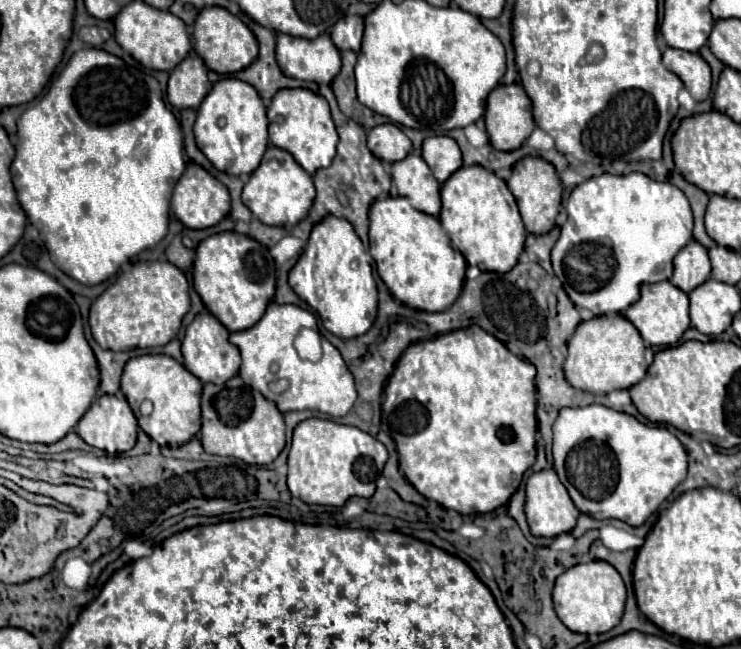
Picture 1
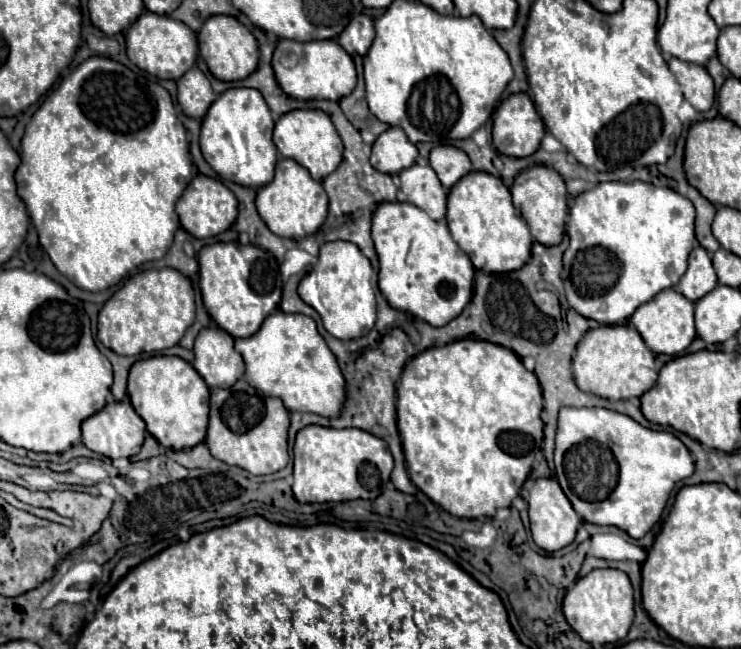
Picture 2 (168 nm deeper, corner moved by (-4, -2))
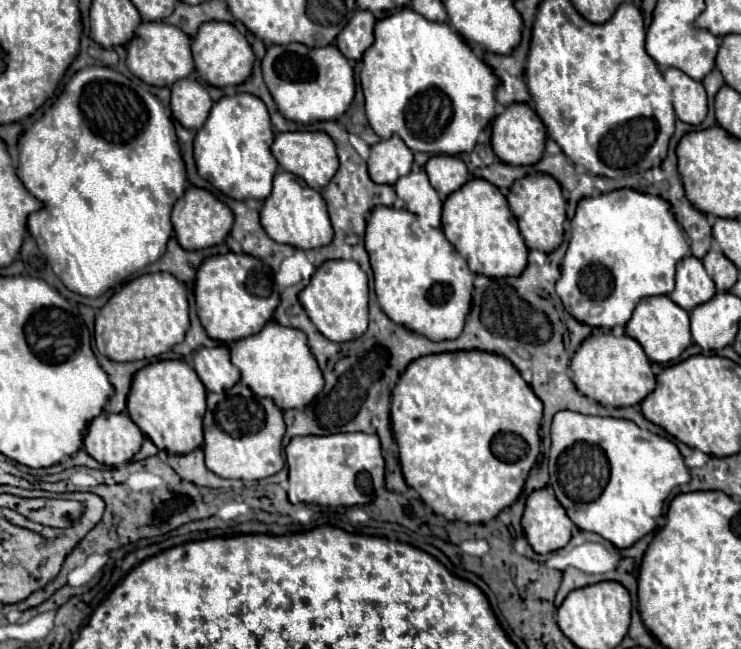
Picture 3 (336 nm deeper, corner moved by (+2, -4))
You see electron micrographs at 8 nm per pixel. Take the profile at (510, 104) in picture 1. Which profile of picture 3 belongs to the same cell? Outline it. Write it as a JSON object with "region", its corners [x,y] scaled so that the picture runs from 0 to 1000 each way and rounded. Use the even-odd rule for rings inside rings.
{"region":[[[711,159],[687,162],[668,186],[665,186],[665,233],[668,239],[687,254],[722,254],[735,236],[735,193],[725,180],[725,174]]]}

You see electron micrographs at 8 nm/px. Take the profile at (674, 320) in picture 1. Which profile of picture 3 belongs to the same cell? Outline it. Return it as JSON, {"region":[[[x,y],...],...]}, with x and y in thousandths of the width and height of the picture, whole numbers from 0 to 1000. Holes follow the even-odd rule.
{"region":[[[900,455],[892,458],[873,458],[868,461],[857,479],[852,495],[846,498],[846,516],[854,519],[873,550],[884,559],[906,559],[916,553],[916,547],[933,532],[933,510],[930,510],[930,482],[908,467]]]}

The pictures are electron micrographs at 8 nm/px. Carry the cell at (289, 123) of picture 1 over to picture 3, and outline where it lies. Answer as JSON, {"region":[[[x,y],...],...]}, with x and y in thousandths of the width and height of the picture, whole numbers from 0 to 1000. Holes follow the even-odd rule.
{"region":[[[398,202],[398,205],[374,205],[371,220],[366,227],[371,245],[377,254],[395,267],[398,273],[409,276],[420,291],[433,294],[455,267],[457,248],[455,248],[455,233],[449,223],[449,214],[436,205],[436,202]]]}

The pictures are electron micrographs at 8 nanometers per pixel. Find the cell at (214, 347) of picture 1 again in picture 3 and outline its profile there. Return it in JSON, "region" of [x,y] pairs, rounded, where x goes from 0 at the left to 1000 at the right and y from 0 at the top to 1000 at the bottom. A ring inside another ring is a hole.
{"region":[[[274,535],[263,544],[263,572],[279,602],[301,606],[323,587],[323,569],[312,559],[306,535]]]}

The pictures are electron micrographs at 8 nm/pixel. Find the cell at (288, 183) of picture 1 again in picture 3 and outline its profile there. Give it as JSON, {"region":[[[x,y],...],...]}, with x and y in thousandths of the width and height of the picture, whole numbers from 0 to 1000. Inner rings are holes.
{"region":[[[377,263],[371,270],[368,294],[358,307],[352,322],[352,347],[358,350],[363,365],[368,365],[368,371],[387,374],[401,384],[428,384],[433,378],[444,378],[444,371],[449,368],[449,350],[433,297],[387,263]]]}

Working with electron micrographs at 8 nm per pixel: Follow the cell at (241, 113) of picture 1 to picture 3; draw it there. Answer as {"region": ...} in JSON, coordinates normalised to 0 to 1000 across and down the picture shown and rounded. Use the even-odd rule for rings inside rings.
{"region":[[[339,143],[298,149],[274,196],[263,205],[260,245],[266,251],[266,267],[306,304],[320,310],[358,310],[377,260],[374,245],[366,239],[368,214],[371,202],[363,186],[363,171],[350,149]]]}

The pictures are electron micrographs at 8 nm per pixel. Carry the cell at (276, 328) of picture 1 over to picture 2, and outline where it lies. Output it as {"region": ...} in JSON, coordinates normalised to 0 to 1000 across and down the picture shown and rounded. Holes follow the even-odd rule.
{"region":[[[368,479],[355,504],[331,522],[317,522],[317,538],[331,553],[331,587],[360,612],[377,612],[390,633],[420,633],[436,643],[455,643],[468,621],[468,590],[460,565],[414,485]]]}

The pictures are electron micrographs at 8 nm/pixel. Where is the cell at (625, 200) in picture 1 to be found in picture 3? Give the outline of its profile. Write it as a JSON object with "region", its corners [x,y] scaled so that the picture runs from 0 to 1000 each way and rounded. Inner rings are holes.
{"region":[[[854,291],[806,297],[784,307],[779,316],[779,328],[771,341],[768,384],[757,408],[757,430],[752,433],[752,455],[757,458],[765,482],[789,501],[816,507],[843,501],[865,461],[903,455],[908,448],[911,411],[927,390],[930,371],[897,310]]]}

